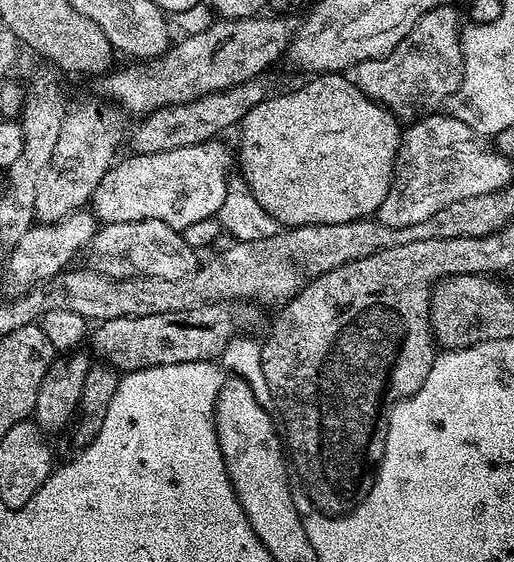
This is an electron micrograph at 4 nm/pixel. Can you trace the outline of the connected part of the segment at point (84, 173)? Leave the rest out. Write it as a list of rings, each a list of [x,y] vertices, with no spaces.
[[[81,100],[74,108],[66,107],[57,145],[35,197],[36,219],[40,223],[54,224],[72,212],[82,211],[92,201],[95,186],[103,182],[103,174],[114,163],[127,116],[116,104],[102,100]]]

